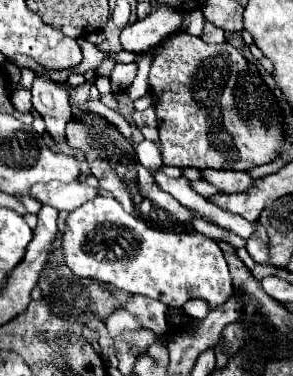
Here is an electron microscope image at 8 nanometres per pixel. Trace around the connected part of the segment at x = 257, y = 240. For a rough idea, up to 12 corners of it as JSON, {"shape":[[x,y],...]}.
{"shape":[[261,224],[247,240],[257,264],[269,264],[269,240]]}

